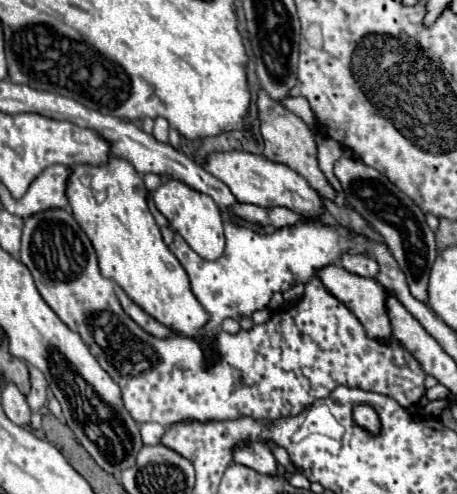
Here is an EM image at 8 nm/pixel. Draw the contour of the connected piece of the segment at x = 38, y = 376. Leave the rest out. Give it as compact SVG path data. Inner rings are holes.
M28 365L28 371L30 371L30 383L32 383L32 391L26 397L28 405L32 407L32 411L42 411L48 399L48 381L44 373L40 373L40 369L36 369L34 365Z

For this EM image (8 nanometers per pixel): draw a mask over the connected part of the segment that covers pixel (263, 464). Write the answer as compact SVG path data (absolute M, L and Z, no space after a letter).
M244 443L240 449L234 451L234 461L240 465L246 465L262 475L276 475L278 463L266 443Z

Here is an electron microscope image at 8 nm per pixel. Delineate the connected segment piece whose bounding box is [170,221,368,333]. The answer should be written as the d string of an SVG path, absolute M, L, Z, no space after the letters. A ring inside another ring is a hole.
M316 221L282 227L270 235L260 235L248 227L238 227L234 223L226 223L224 229L226 251L218 261L204 261L188 247L188 243L180 235L174 235L174 241L170 243L170 251L178 257L180 265L190 277L192 293L210 313L210 321L204 327L208 333L220 331L220 323L226 317L238 321L242 315L250 317L250 313L254 313L256 309L264 309L272 293L286 291L296 283L306 283L316 275L318 269L334 263L344 251L362 253L368 245L364 237L352 235L344 227Z

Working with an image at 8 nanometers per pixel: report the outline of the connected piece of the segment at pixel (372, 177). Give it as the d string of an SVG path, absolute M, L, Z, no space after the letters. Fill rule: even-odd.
M338 159L334 163L334 175L342 183L344 195L350 205L384 237L390 253L398 261L400 269L406 273L412 295L426 303L428 275L432 263L436 261L436 239L420 207L408 195L396 189L396 185L392 185L382 173L364 165L360 159Z

